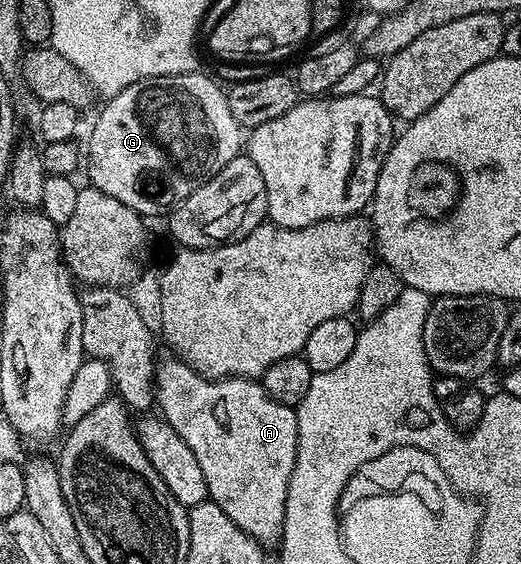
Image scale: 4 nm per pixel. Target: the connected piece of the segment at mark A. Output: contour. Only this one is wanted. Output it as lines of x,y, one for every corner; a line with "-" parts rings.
167,355
164,361
162,358
155,366
155,399
163,420
175,428
177,435
189,443
189,451
197,455
201,475
205,475
208,498
221,507
221,511
225,511
225,515
233,519
233,523
237,523
245,535
258,541
260,546
278,546
283,535
285,499
299,442
295,409
273,400
258,380
203,377
174,355

